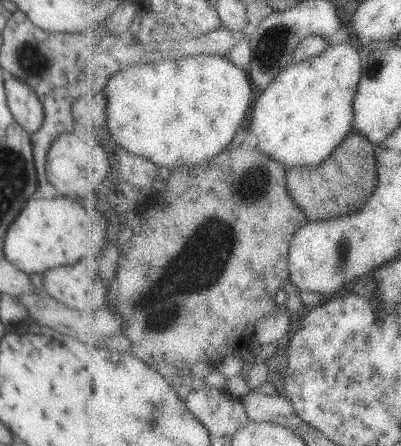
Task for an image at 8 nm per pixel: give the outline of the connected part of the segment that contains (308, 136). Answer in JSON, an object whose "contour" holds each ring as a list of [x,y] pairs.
{"contour":[[[356,41],[330,46],[320,57],[312,57],[310,61],[294,63],[269,87],[264,97],[254,104],[250,123],[251,141],[254,147],[262,149],[286,165],[286,171],[294,171],[298,167],[317,167],[331,159],[332,154],[340,149],[353,132],[356,123],[356,95],[359,94],[360,83],[363,81],[366,55],[362,53]]]}

